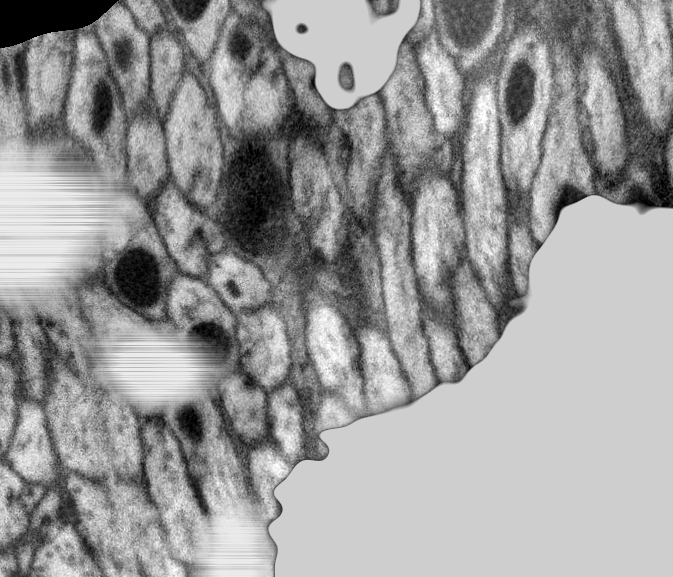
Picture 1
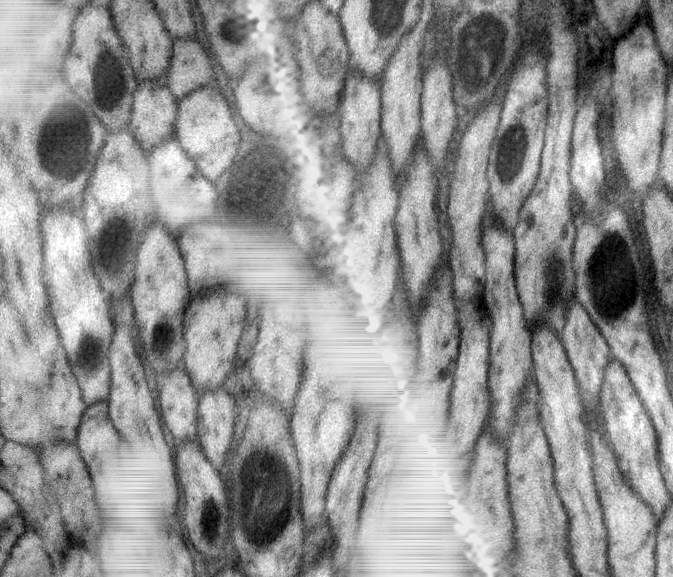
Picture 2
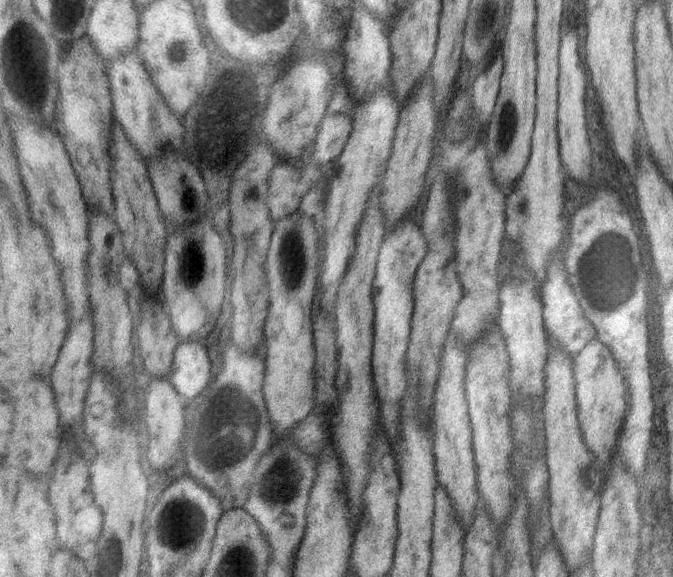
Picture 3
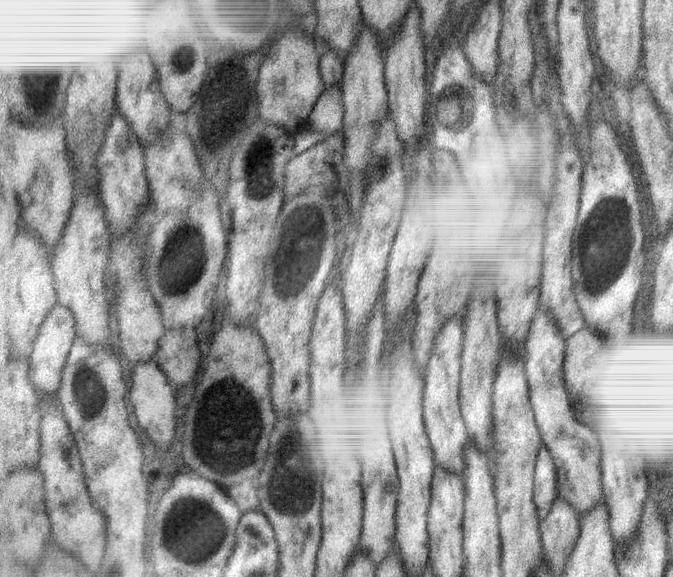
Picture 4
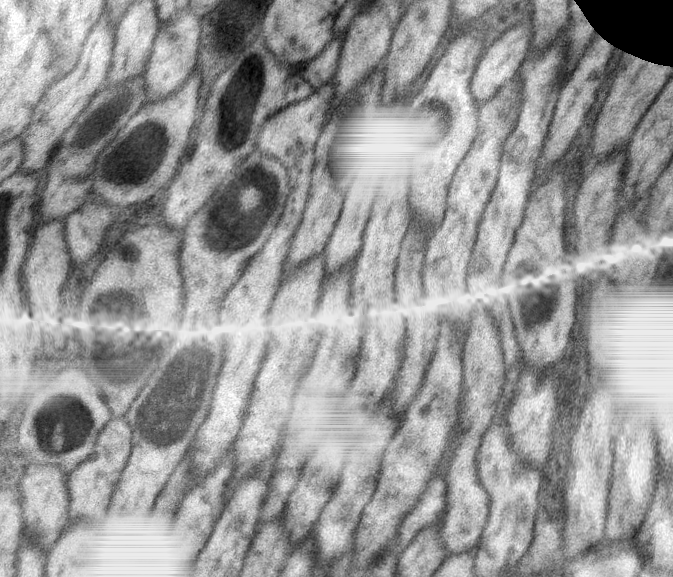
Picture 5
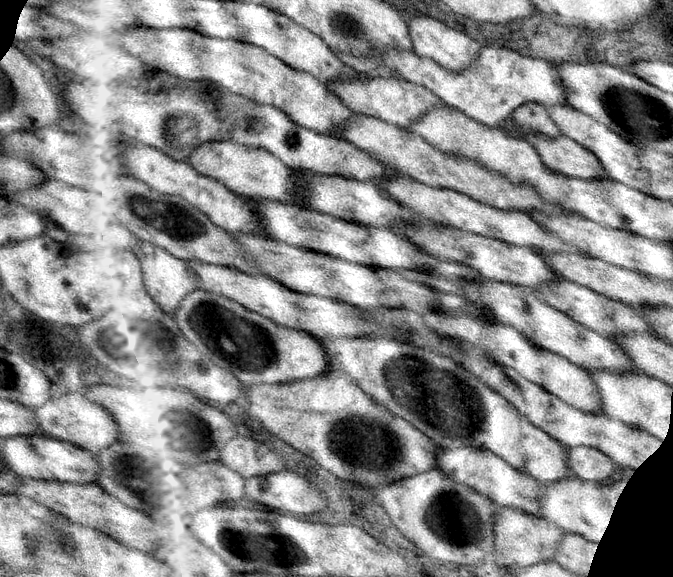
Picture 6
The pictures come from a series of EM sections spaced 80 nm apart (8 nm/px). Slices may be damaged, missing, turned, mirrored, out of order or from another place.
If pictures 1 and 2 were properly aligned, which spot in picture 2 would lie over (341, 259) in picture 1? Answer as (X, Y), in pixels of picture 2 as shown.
(329, 283)

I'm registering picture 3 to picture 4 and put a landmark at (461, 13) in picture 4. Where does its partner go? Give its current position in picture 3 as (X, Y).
(477, 33)

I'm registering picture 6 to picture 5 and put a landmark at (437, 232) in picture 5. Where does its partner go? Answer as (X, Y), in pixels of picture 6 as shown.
(286, 113)

